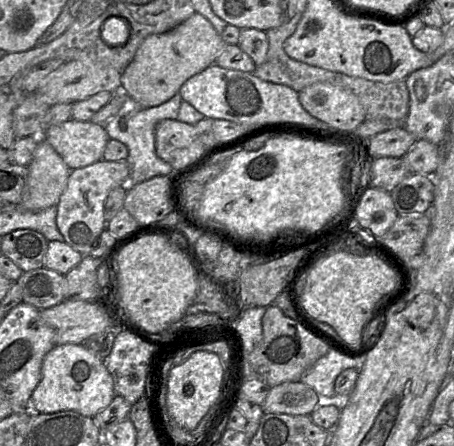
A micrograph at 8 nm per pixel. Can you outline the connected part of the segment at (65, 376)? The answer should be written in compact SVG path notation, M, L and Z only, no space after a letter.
M82 344L55 345L44 357L41 380L30 397L30 410L43 414L75 411L93 418L116 396L104 360Z

